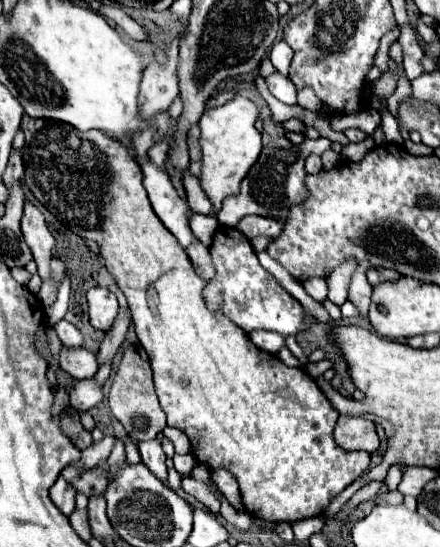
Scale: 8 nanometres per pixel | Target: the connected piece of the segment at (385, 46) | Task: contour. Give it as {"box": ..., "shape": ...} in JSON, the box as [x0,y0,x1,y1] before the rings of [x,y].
{"box":[373,27,400,72],"shape":[[[400,27],[394,28],[391,32],[386,34],[380,42],[379,50],[375,56],[375,60],[373,66],[378,67],[382,72],[388,71],[388,61],[390,60],[388,51],[389,47],[399,38],[400,35]]]}

